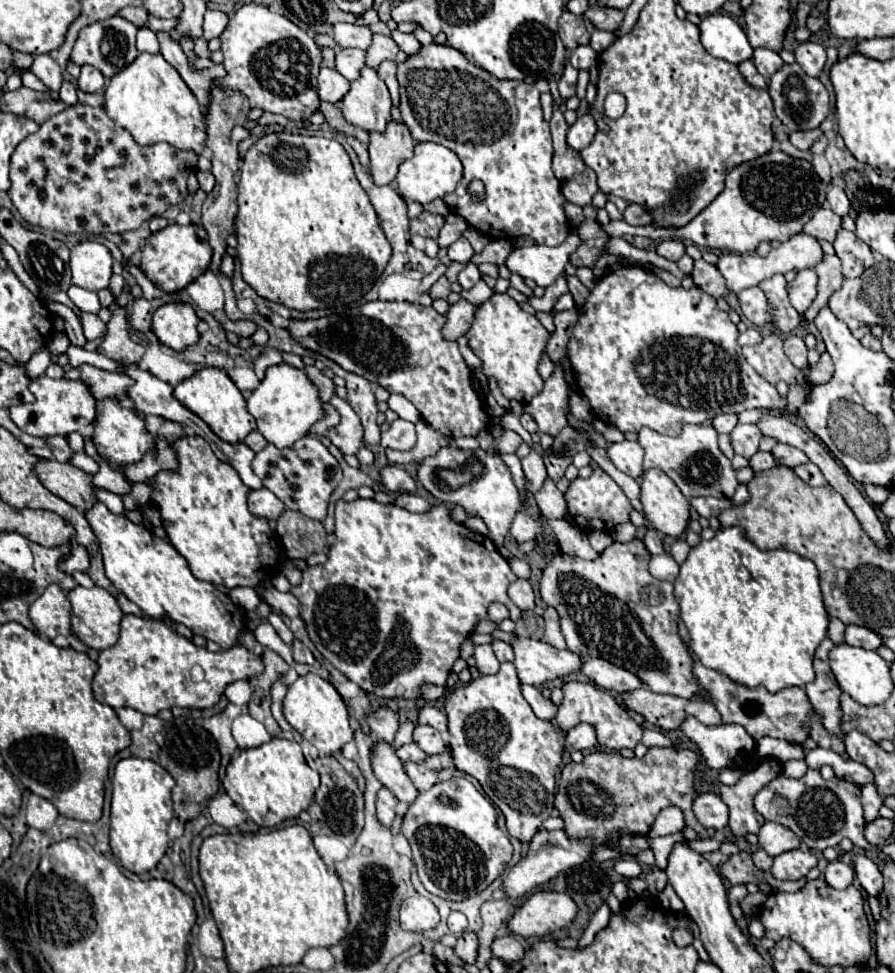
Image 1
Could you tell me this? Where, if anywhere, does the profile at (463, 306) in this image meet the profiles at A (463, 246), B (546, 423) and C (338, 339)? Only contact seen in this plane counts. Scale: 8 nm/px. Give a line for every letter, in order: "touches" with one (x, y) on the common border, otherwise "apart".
A: apart
B: apart
C: touches (443, 328)

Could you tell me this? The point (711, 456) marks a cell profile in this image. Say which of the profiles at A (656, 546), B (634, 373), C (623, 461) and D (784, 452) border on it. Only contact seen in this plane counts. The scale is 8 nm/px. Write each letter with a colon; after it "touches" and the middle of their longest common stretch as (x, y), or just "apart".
A: apart
B: touches (669, 434)
C: touches (643, 454)
D: apart

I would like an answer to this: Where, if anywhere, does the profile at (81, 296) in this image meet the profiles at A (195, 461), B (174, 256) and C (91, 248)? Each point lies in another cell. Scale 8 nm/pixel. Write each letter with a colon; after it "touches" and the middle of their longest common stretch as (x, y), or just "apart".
A: apart
B: apart
C: touches (84, 288)

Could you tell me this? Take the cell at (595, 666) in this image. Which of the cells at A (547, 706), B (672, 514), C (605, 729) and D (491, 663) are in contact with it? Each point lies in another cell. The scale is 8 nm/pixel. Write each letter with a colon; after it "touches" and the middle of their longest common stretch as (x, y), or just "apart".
A: apart
B: apart
C: touches (602, 688)
D: apart

